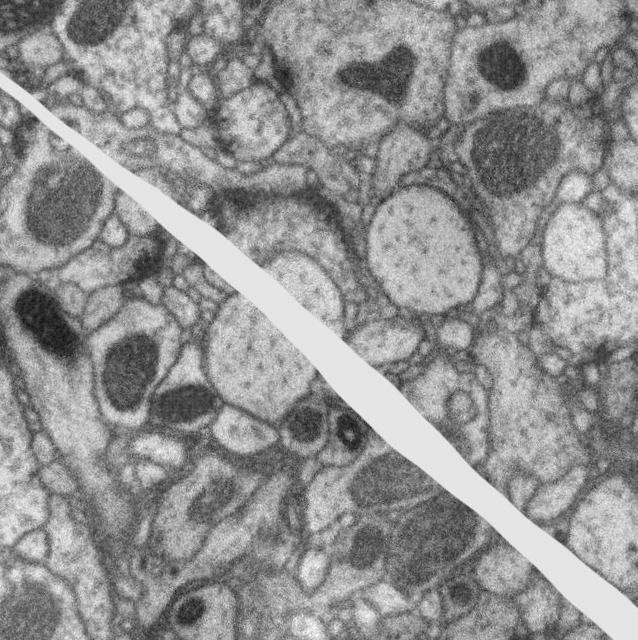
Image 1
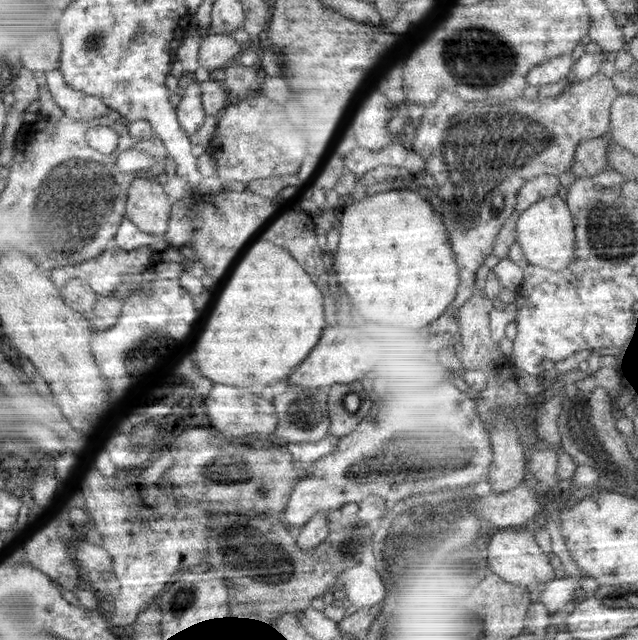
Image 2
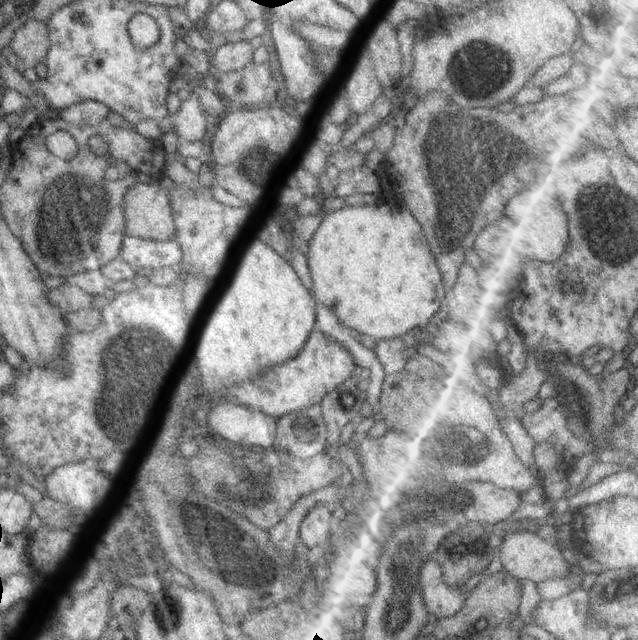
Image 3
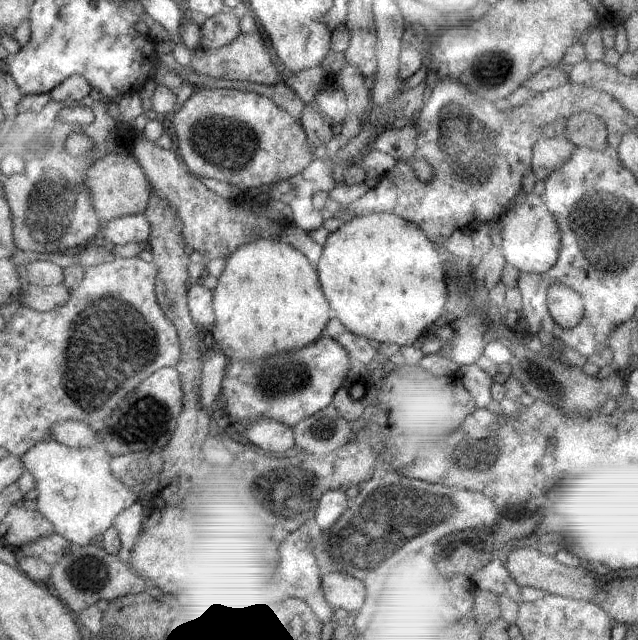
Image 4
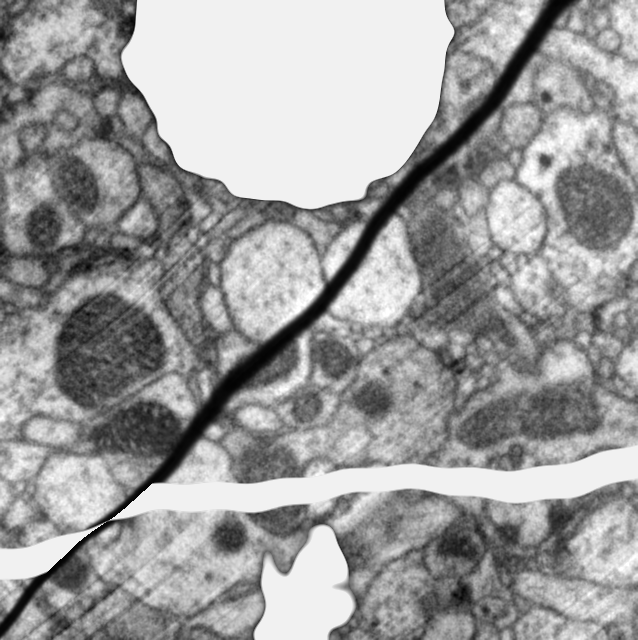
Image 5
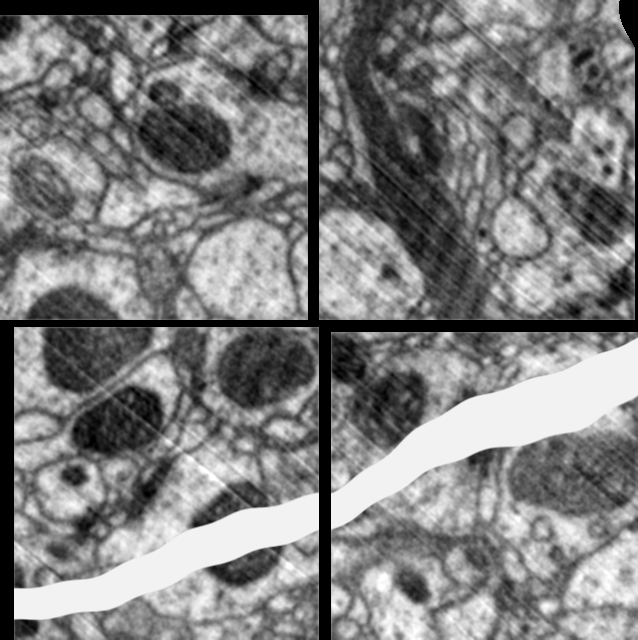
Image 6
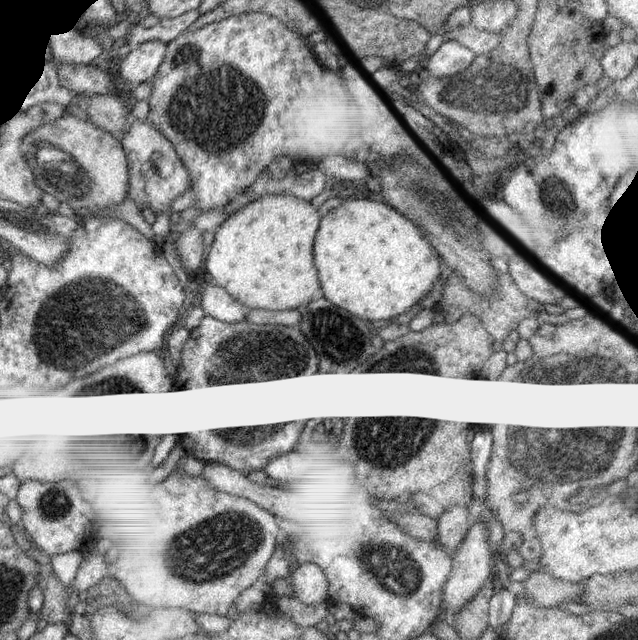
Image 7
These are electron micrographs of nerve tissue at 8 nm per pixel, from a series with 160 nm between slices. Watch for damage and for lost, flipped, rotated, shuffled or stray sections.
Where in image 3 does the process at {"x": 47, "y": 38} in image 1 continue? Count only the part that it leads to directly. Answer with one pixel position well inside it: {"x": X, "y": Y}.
{"x": 31, "y": 45}

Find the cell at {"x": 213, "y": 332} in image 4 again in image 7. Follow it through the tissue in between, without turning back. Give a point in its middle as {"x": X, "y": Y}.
{"x": 263, "y": 256}

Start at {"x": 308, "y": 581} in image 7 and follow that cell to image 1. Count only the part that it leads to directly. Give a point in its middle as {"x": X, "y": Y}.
{"x": 390, "y": 600}

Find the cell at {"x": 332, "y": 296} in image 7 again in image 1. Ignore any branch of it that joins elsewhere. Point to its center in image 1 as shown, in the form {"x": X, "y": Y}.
{"x": 423, "y": 256}

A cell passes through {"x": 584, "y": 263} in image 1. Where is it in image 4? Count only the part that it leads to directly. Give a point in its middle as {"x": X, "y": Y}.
{"x": 531, "y": 238}

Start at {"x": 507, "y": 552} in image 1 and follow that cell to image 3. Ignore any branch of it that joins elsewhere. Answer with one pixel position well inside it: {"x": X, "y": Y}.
{"x": 525, "y": 556}

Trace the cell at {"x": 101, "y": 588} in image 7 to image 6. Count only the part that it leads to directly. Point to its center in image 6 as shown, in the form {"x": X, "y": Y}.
{"x": 172, "y": 636}

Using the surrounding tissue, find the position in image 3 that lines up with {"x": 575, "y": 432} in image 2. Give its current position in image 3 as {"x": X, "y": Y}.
{"x": 583, "y": 429}

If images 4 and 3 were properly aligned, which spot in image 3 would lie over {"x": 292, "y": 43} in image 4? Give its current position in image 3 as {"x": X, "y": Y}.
{"x": 311, "y": 65}

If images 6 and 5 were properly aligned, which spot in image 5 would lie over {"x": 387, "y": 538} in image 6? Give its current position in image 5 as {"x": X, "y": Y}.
{"x": 365, "y": 520}

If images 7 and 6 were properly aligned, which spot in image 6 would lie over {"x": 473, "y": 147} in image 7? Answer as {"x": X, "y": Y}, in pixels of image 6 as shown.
{"x": 474, "y": 132}

